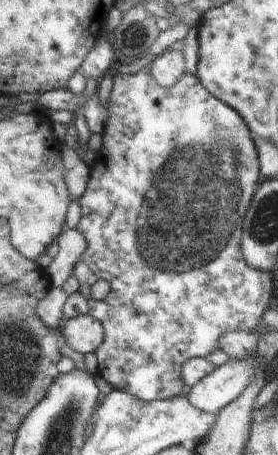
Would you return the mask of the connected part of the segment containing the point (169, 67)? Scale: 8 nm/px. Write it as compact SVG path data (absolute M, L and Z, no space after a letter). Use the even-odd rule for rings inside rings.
M174 49L162 51L148 67L150 75L159 86L173 86L185 73L184 56Z

